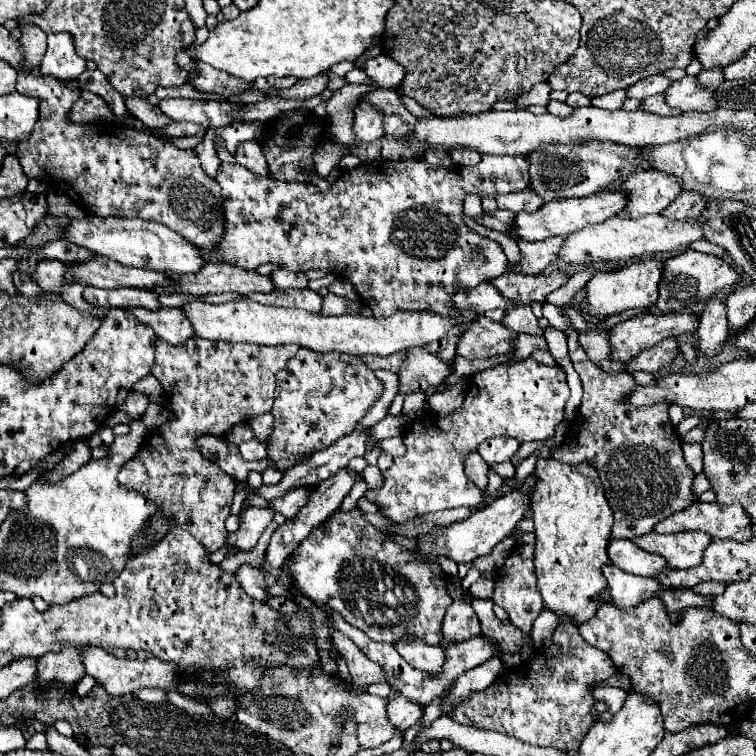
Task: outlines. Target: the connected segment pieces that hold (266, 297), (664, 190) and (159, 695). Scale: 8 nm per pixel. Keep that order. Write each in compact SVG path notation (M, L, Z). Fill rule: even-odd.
M288 288L288 290L274 290L268 294L248 294L248 298L258 302L258 304L268 304L268 306L302 308L308 312L322 310L322 296L318 292L312 292L310 288L304 288L304 290Z
M656 170L636 172L636 176L628 176L624 184L612 184L610 190L628 192L628 208L622 208L620 216L630 218L660 214L682 192L674 176Z
M144 688L144 690L140 690L138 694L136 694L140 700L146 700L146 702L152 702L152 704L156 704L156 702L168 702L168 698L166 698L166 694L162 692L162 690L152 690L152 688Z

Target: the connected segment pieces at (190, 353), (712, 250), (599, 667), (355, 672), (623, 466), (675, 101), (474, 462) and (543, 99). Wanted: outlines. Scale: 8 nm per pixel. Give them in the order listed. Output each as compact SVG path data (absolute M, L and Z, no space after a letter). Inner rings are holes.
M156 338L156 364L152 366L152 374L170 400L168 410L172 418L154 430L158 434L148 436L138 454L122 466L116 478L120 486L148 496L158 508L156 516L144 526L144 532L132 540L130 558L156 546L172 528L188 530L210 552L224 546L224 520L230 514L236 482L200 452L196 440L202 434L222 438L232 426L270 412L276 372L282 370L298 350L300 346L296 344L256 346L200 338L190 338L178 346L164 346L164 340ZM164 372L174 386L164 386Z
M704 239L692 242L690 248L699 252L708 252L708 254L714 254L714 256L720 256L720 258L726 254L724 250L720 250L720 246L714 246L712 242L706 242Z
M560 624L554 632L554 642L550 648L542 650L536 654L534 662L528 662L524 666L518 666L514 670L508 670L508 674L500 674L492 686L488 686L484 692L474 692L466 702L454 708L452 720L460 724L468 724L474 728L488 728L496 730L506 736L514 736L522 742L534 744L534 746L550 746L558 748L562 752L574 754L578 752L578 746L582 738L586 736L588 728L592 726L592 708L594 708L594 698L590 692L592 684L604 682L606 678L614 676L616 668L604 652L592 648L578 632L576 624Z
M336 630L334 632L334 640L336 640L336 648L342 650L340 654L346 660L350 678L352 678L352 682L356 686L370 686L374 682L382 682L384 680L382 668L378 664L374 664L372 660L368 660L368 656L364 656L348 636L344 636L340 630Z
M576 330L568 332L568 356L580 374L584 396L564 442L552 452L552 458L564 464L588 462L594 466L614 512L612 536L644 536L652 532L654 524L696 500L692 494L694 472L684 462L682 440L670 424L668 404L650 408L628 408L622 404L622 398L636 388L636 380L630 374L606 374L596 368L582 350Z
M684 76L682 80L676 80L668 86L668 92L664 92L666 104L672 108L678 108L682 112L696 110L696 112L710 112L716 108L716 98L712 90L698 88L694 76Z
M472 452L466 458L464 474L468 476L468 480L472 480L472 484L486 490L486 486L488 486L488 464L482 460L482 456L478 452Z
M548 82L534 84L530 92L526 92L524 96L520 96L520 98L517 99L517 108L525 110L526 106L530 106L530 104L548 106L548 102L550 102L550 92L552 92L552 88L550 88Z

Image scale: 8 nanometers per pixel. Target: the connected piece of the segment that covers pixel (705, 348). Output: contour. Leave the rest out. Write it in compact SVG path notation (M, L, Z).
M712 296L712 300L706 300L704 310L700 314L700 348L706 356L716 354L726 338L728 338L728 318L726 318L726 302L718 296Z

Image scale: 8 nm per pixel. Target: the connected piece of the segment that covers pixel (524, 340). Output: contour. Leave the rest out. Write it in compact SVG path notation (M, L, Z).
M520 334L516 340L516 352L514 360L524 360L530 356L534 350L548 350L548 342L544 336L530 336L530 334Z

